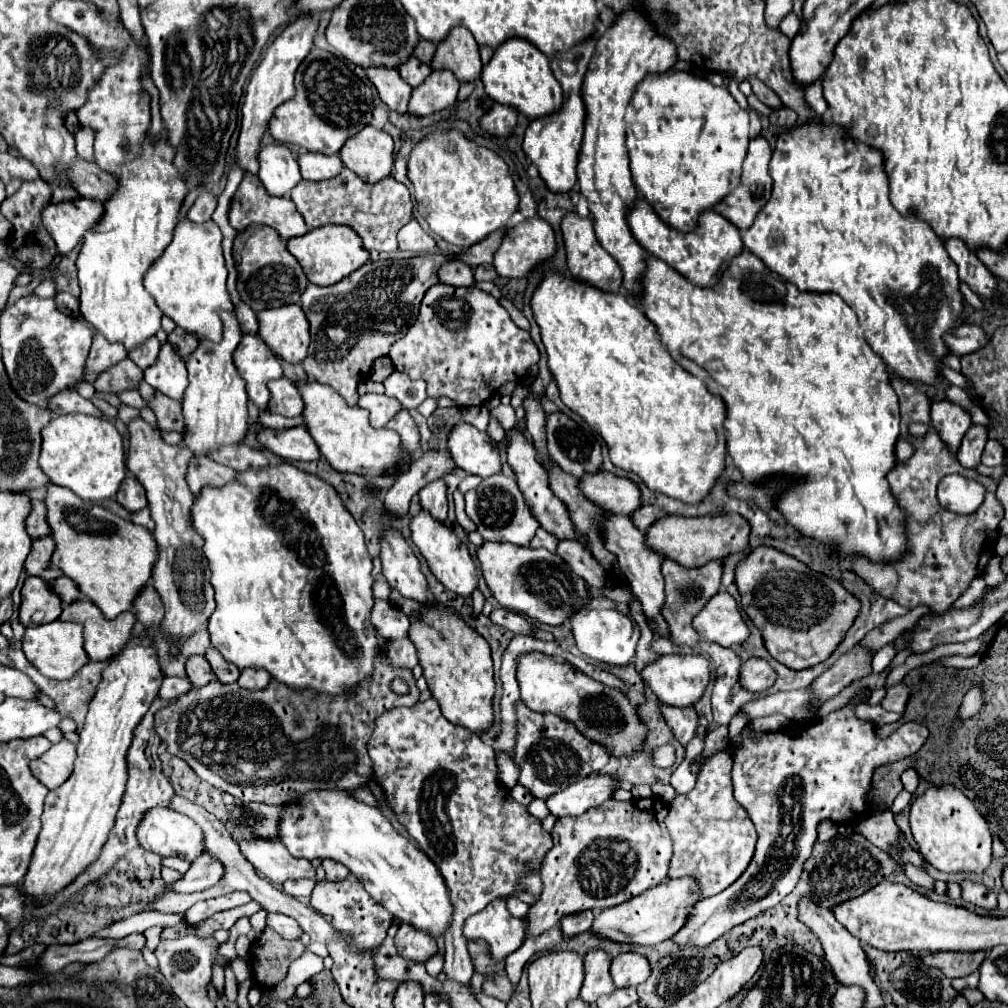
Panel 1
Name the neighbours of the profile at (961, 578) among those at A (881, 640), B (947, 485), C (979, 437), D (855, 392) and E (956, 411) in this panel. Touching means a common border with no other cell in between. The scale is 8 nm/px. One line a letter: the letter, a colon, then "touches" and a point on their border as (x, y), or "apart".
A: touches (921, 604)
B: touches (967, 478)
C: touches (962, 464)
D: touches (904, 528)
E: touches (943, 439)

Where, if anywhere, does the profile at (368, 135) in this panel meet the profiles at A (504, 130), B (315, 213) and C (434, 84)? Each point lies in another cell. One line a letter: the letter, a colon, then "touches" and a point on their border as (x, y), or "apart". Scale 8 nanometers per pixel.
A: apart
B: touches (364, 180)
C: apart

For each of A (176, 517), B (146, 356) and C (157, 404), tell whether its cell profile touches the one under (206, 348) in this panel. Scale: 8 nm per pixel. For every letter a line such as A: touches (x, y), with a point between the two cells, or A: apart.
A: touches (188, 448)
B: apart
C: touches (183, 417)

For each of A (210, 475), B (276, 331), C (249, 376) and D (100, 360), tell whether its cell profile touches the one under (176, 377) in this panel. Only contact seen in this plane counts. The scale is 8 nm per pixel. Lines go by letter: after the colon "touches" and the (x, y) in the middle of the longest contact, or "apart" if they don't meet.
A: apart
B: apart
C: apart
D: apart

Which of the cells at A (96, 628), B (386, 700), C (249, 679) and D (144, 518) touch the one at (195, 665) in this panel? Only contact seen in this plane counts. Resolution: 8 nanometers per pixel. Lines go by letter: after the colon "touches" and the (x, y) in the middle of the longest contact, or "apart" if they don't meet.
A: apart
B: touches (204, 684)
C: apart
D: apart

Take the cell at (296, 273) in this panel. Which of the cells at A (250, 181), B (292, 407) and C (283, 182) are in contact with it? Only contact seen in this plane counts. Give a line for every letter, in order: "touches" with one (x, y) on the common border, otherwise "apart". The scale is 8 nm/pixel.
A: touches (269, 226)
B: apart
C: apart

